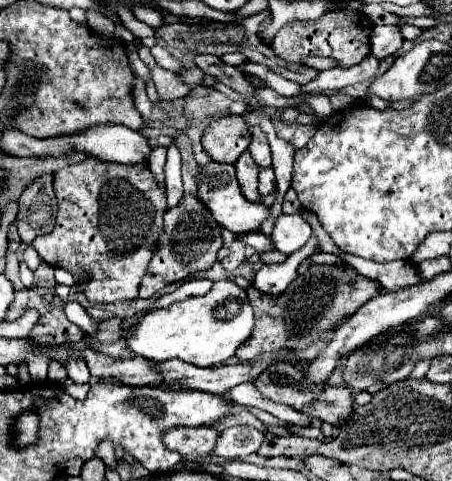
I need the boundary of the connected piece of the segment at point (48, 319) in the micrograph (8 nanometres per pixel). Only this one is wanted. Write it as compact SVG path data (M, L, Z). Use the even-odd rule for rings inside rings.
M53 307L49 313L41 315L31 331L33 341L41 341L41 345L63 345L69 341L79 341L83 335L85 333L67 319L63 307Z

